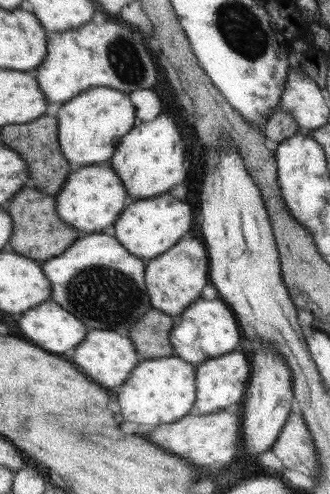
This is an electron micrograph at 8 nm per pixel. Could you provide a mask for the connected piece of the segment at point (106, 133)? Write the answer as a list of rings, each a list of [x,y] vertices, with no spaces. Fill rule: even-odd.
[[[96,86],[62,103],[58,114],[59,147],[74,168],[98,165],[111,158],[119,138],[134,129],[135,108],[127,93],[106,86]]]

